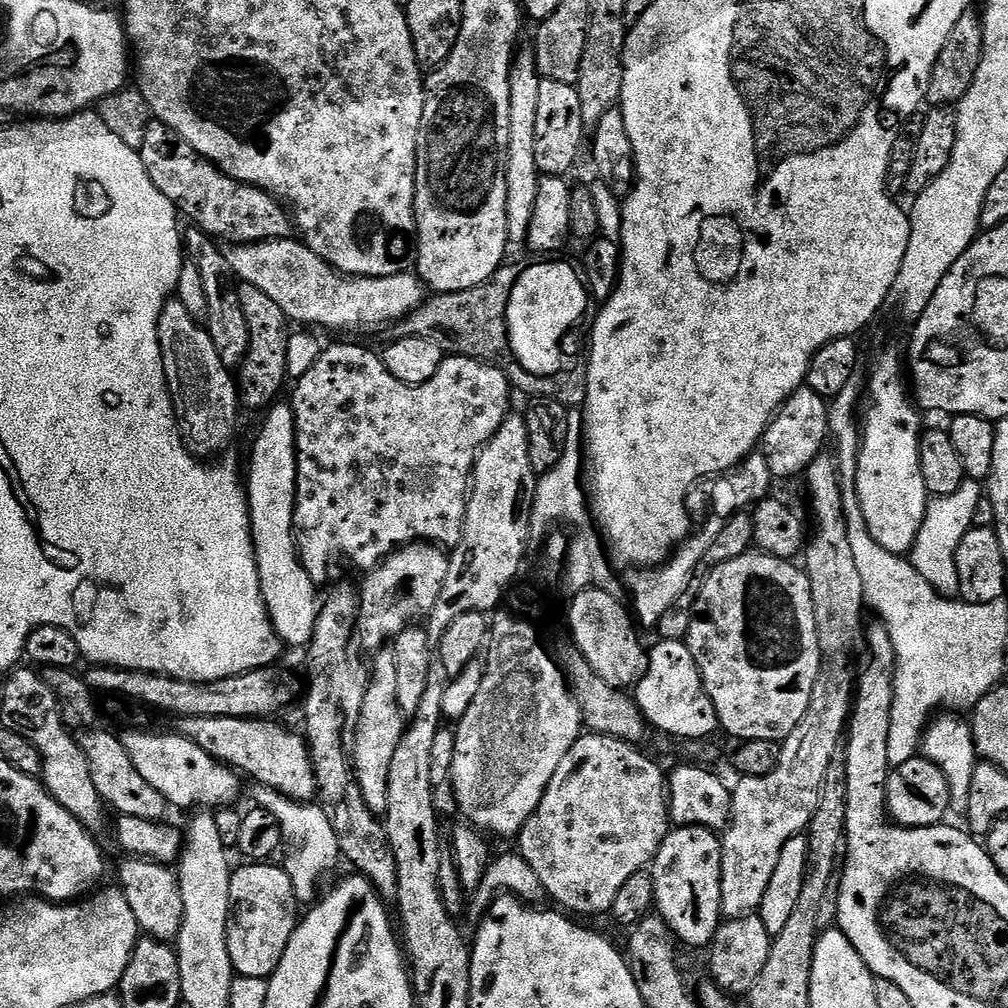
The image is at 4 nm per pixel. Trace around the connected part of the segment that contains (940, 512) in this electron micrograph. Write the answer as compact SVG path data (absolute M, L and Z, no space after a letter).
M964 479L962 486L954 494L934 496L928 501L928 509L922 518L916 540L912 543L910 559L914 570L944 596L955 597L959 593L958 566L955 565L955 554L959 543L977 523L976 511L982 504L982 484L979 480Z

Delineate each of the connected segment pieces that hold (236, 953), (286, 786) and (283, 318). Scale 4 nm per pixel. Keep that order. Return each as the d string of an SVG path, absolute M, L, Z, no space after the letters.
M248 864L245 868L237 867L233 871L226 946L230 950L230 962L236 976L249 976L259 980L267 980L271 976L278 962L282 962L282 954L286 954L286 946L296 929L296 907L298 901L294 894L294 886L290 886L290 874L283 867L275 868L272 864Z
M237 716L218 718L186 718L180 720L179 735L185 736L194 746L202 746L206 754L245 777L253 776L264 788L273 788L295 802L312 802L317 799L316 775L312 769L312 756L303 735L287 732L272 718L243 720Z
M240 284L237 287L238 306L246 318L248 327L248 349L238 371L235 373L236 395L239 403L248 408L267 409L277 403L280 391L284 388L284 379L290 376L288 371L288 337L290 321L288 315L272 299L266 298L258 286Z

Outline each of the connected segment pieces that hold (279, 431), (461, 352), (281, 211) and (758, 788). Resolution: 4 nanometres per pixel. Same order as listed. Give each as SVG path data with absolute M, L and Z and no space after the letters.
M283 402L269 407L263 416L252 444L248 476L246 472L248 516L252 519L252 547L256 550L260 597L280 640L285 645L306 646L314 632L318 588L300 565L292 534L292 511L296 505L296 423L291 407Z
M505 262L489 280L470 290L429 295L419 308L414 309L404 321L395 325L395 335L427 338L429 342L436 343L438 350L442 350L448 356L465 356L480 360L483 364L493 364L495 368L504 372L509 385L520 384L522 391L529 392L529 397L555 398L569 410L579 409L586 398L588 385L587 375L583 371L568 370L556 377L530 378L526 370L516 361L515 354L511 350L507 332L507 307L511 291L514 290L521 271L521 265Z
M150 123L138 151L146 166L146 174L150 174L154 186L158 186L158 190L170 198L177 213L184 215L185 212L195 227L217 241L258 244L262 240L285 239L293 231L293 221L281 201L263 188L232 180L204 157L198 156L167 124Z
M828 454L814 458L806 473L812 524L810 520L810 535L802 549L802 567L808 575L814 602L822 657L821 677L816 681L812 704L806 710L802 722L798 722L796 729L782 741L776 769L765 776L737 779L737 784L732 788L732 817L720 841L720 911L728 918L747 916L759 909L763 894L778 866L783 846L788 839L801 835L812 821L826 766L830 766L834 754L841 747L850 720L854 703L852 651L856 643L862 640L866 605L862 577L858 574L858 566L850 550L848 522L844 518L846 493L840 489L840 473L837 461Z

